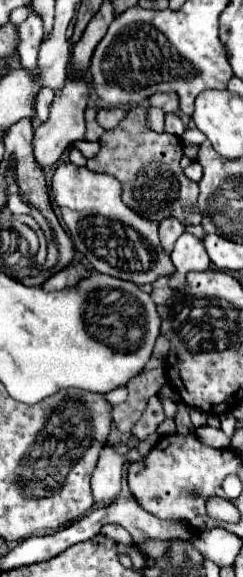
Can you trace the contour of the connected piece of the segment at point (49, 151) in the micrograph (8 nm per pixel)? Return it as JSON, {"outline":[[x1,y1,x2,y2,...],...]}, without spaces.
{"outline":[[68,75,66,85,60,93,56,93,54,103,50,107,50,119,46,123,42,123,40,127,34,129,34,137,32,137,32,149,34,149,34,159,36,165,40,169,52,167,60,155,64,153,64,149,78,139,84,139,86,135,86,127,84,127,84,109,88,105,88,85,84,83,84,79,72,79,72,75]]}

